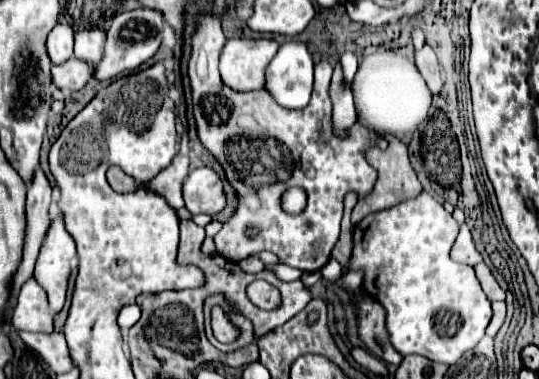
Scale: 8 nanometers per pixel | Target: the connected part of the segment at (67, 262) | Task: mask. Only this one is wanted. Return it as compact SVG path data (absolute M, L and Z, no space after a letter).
M61 220L53 222L43 240L43 246L35 264L35 280L47 292L53 314L59 314L65 304L73 256L75 256L73 238L69 236Z

